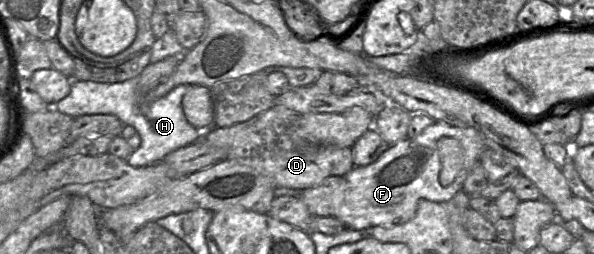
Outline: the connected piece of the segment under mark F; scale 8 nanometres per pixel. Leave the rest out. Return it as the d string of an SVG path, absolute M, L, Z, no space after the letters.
M434 121L416 137L390 145L373 163L354 166L344 176L346 191L333 217L353 230L406 223L415 215L419 201L446 204L461 191L484 150L484 140L475 128Z

